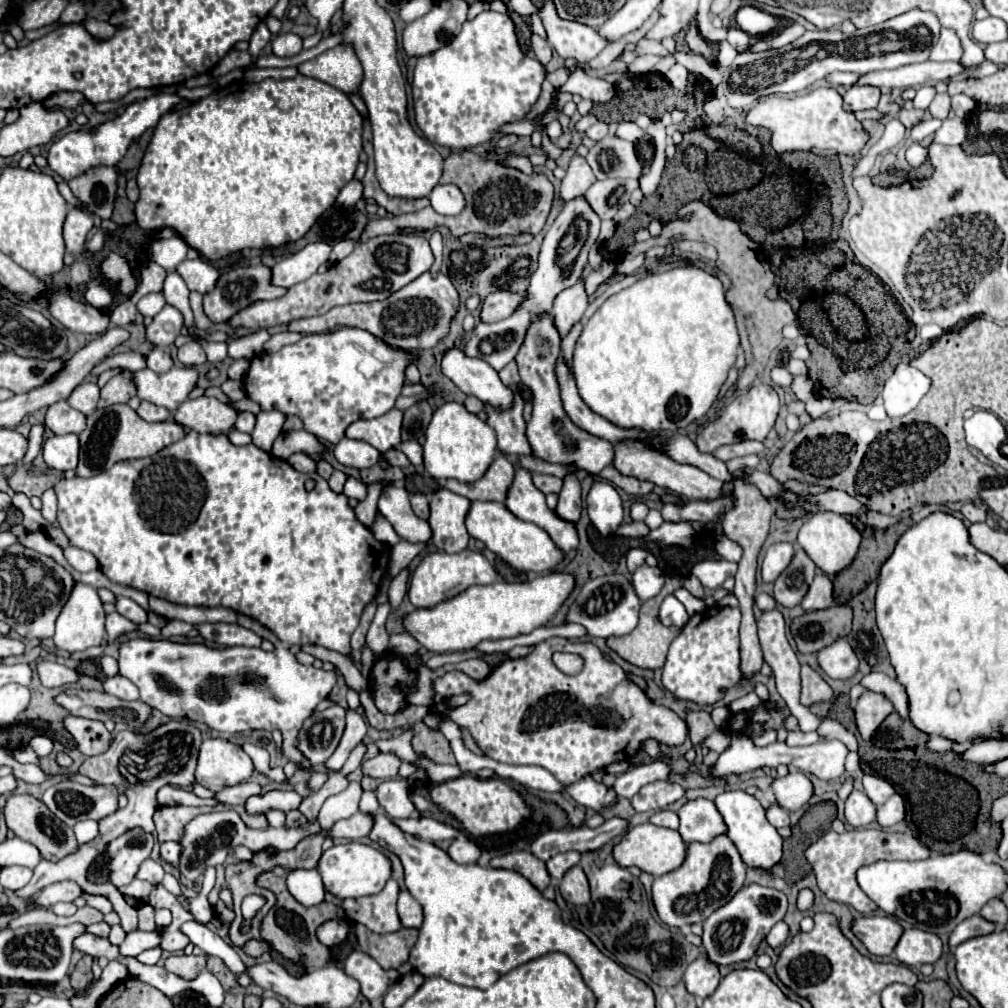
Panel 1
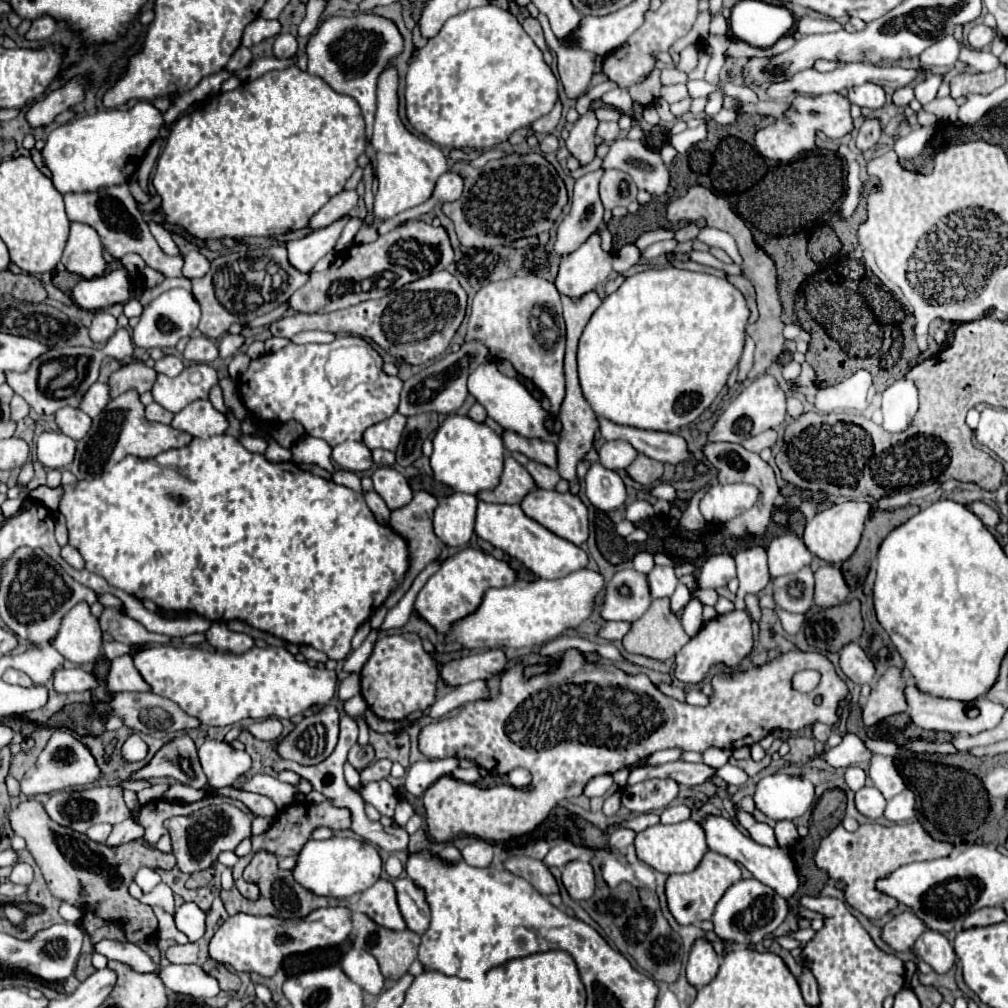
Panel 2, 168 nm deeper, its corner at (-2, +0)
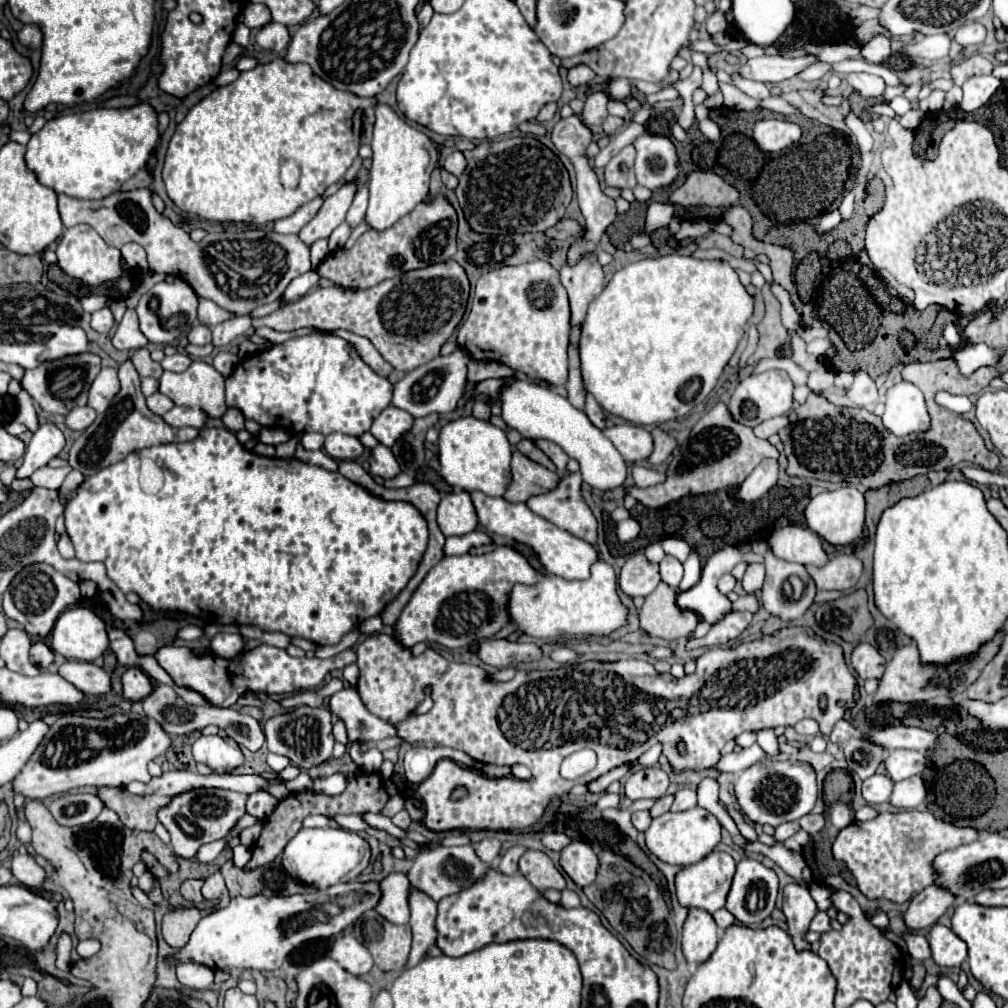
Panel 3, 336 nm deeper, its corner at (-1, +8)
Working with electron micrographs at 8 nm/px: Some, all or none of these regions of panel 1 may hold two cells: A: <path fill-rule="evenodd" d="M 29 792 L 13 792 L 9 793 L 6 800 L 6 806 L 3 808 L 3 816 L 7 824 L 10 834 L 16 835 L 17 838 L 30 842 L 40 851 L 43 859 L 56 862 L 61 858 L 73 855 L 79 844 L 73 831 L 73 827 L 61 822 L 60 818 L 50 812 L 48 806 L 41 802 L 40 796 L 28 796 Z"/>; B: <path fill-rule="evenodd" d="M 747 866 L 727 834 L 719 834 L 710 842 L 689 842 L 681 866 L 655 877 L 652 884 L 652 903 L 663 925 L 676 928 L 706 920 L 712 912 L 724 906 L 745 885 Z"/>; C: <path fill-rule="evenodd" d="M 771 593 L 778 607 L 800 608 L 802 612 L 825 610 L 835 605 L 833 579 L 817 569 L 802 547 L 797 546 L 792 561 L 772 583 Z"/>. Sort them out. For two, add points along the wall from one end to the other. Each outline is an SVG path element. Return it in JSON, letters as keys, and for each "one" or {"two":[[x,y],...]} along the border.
{"A":"one","B":"one","C":{"two":[[818,570],[797,605],[798,607]]}}

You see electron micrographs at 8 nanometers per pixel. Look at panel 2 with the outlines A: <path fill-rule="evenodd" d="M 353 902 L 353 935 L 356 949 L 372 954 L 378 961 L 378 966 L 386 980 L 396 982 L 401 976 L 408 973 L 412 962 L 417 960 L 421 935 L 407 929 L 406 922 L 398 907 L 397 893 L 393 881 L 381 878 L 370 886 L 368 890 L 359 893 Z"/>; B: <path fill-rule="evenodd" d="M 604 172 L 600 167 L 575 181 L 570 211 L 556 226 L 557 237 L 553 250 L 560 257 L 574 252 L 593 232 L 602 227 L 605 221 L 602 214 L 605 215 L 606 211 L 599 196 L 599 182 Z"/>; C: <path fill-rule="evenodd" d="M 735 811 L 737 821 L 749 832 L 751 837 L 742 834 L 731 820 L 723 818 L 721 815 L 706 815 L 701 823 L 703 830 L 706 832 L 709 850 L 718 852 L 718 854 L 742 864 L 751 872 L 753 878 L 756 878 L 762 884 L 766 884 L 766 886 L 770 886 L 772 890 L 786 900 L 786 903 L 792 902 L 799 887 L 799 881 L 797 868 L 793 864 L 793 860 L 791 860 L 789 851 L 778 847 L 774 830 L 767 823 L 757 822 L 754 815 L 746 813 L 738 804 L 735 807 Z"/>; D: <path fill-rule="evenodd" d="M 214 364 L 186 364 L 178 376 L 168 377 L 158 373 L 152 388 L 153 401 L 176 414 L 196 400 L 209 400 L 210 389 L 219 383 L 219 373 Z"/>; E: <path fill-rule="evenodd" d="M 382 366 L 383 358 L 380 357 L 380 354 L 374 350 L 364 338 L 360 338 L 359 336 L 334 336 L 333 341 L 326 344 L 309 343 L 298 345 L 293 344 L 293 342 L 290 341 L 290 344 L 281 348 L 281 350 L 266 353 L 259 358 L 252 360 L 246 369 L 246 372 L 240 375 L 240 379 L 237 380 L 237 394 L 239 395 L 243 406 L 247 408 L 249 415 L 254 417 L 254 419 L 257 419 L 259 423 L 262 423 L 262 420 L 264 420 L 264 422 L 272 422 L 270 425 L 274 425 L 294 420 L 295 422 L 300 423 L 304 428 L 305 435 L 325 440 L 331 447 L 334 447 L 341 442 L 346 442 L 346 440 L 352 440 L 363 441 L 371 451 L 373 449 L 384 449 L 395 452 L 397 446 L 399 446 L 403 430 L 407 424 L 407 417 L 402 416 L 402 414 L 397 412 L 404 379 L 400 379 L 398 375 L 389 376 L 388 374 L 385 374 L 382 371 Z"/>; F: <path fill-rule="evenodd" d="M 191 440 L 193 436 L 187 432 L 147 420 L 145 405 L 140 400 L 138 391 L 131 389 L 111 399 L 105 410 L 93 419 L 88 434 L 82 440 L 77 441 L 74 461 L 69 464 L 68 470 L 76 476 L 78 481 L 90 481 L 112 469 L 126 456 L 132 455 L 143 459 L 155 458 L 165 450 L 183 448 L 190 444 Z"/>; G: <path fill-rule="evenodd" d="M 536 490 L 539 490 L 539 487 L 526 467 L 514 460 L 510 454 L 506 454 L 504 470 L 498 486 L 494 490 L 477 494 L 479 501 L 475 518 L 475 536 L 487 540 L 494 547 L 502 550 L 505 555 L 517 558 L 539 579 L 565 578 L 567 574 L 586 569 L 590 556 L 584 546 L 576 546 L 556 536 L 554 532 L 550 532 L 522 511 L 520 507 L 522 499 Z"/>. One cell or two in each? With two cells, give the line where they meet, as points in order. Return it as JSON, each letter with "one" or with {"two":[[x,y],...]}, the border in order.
{"A":{"two":[[354,910],[366,913],[378,924],[390,929],[406,929]]},"B":"one","C":{"two":[[750,837],[763,845],[777,847]]},"D":"one","E":{"two":[[396,411],[371,425],[362,434],[363,440]]},"F":"one","G":{"two":[[479,500],[499,503],[519,505]]}}

